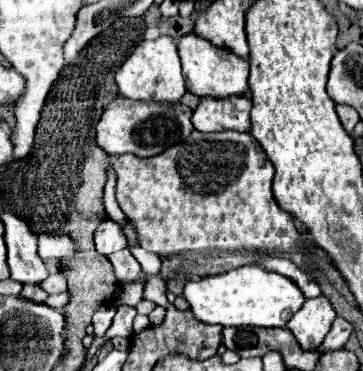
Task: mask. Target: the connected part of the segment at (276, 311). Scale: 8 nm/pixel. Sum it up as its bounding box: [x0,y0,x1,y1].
[184,265,306,327]

